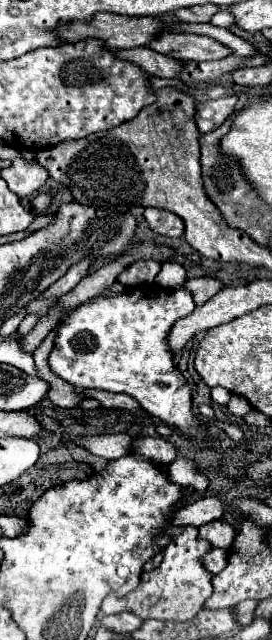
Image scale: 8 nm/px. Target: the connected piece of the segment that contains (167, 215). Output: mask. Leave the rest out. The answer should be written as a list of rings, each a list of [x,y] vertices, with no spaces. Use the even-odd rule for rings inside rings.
[[[146,208],[144,212],[150,228],[162,236],[180,238],[184,234],[184,222],[180,216],[174,216],[174,212],[160,210],[160,208]]]

